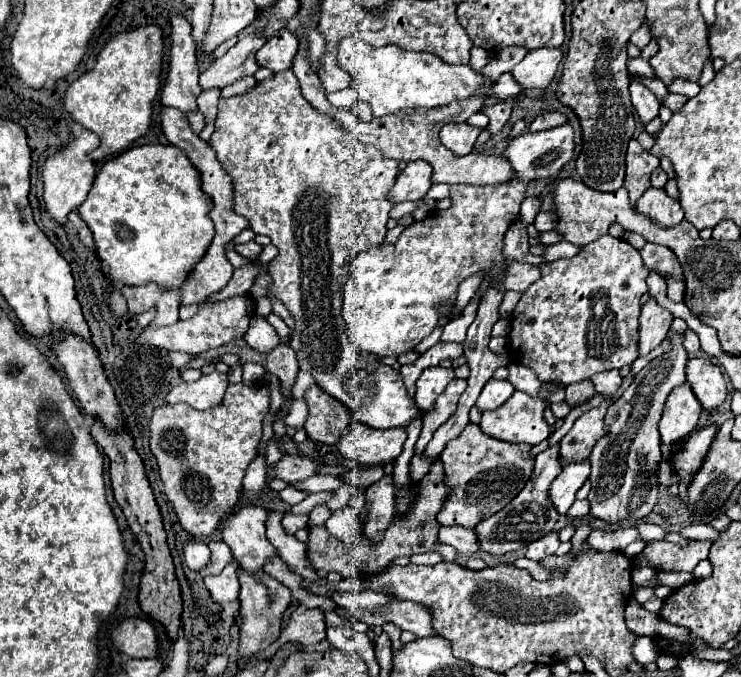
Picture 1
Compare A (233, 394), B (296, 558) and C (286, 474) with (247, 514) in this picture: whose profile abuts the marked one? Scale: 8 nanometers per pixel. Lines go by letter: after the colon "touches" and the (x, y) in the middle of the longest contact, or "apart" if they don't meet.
A: touches (229, 513)
B: touches (267, 537)
C: apart

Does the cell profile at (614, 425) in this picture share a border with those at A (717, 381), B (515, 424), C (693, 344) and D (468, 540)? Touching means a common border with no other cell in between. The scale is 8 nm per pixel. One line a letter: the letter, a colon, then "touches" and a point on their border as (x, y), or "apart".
A: touches (684, 370)
B: apart
C: touches (683, 344)
D: apart

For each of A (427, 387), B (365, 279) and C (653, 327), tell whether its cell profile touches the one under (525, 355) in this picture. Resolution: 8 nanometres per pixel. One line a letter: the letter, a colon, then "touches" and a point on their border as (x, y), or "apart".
A: apart
B: touches (535, 281)
C: touches (638, 331)

